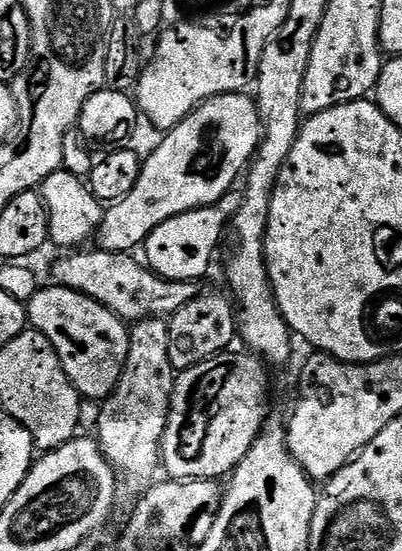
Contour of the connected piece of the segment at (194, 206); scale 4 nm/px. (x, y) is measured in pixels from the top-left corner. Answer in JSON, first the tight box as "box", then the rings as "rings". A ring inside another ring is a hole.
{"box":[98,93,264,254],"rings":[[[251,93],[219,94],[207,98],[201,106],[190,111],[173,130],[167,131],[164,138],[152,150],[149,158],[143,159],[138,184],[120,202],[113,202],[105,209],[104,218],[98,231],[99,249],[115,254],[127,254],[135,251],[135,246],[143,247],[147,238],[160,224],[169,220],[188,216],[191,210],[200,210],[203,206],[212,206],[228,194],[228,189],[241,181],[256,150],[264,136],[264,125],[260,119],[260,110]]]}

